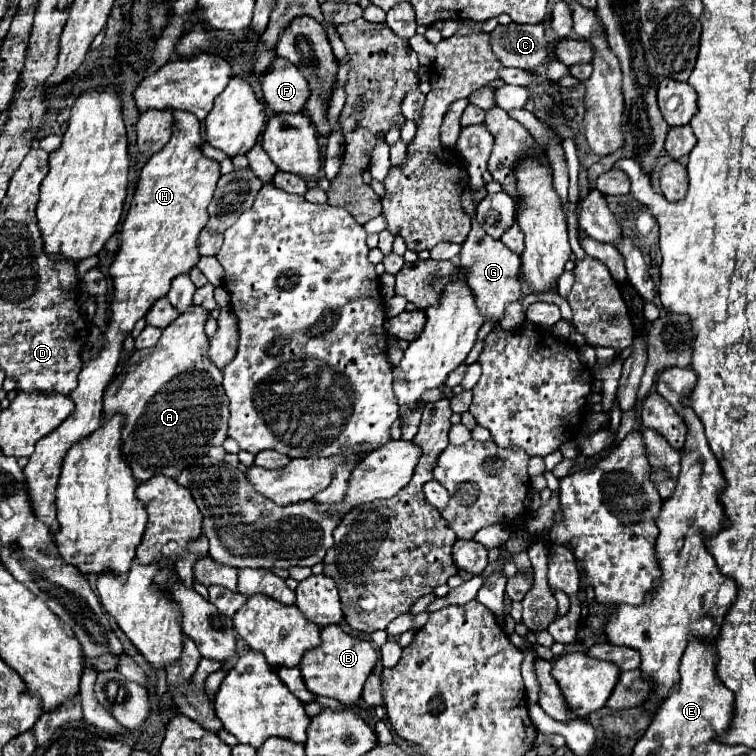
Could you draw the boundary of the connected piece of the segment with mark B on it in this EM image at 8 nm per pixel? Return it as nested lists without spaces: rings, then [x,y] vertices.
[[[327,625],[321,629],[321,645],[303,655],[299,669],[311,693],[333,697],[345,705],[353,705],[361,699],[363,685],[371,675],[375,663],[377,663],[377,653],[369,641],[345,633],[339,625]]]

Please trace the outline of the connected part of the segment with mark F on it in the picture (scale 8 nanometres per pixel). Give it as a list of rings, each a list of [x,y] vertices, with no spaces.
[[[275,59],[263,79],[263,99],[275,113],[301,113],[309,101],[307,79],[287,59]]]

